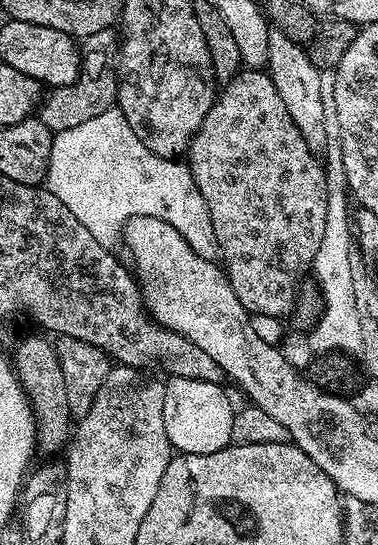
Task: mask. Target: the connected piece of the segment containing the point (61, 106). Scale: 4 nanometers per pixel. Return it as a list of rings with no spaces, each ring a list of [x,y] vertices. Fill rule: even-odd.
[[[105,28],[100,30],[100,34],[92,34],[81,41],[82,65],[76,82],[53,89],[40,104],[40,119],[51,132],[72,130],[72,126],[80,126],[80,122],[88,122],[88,118],[96,118],[96,114],[104,114],[104,110],[115,107],[118,99],[118,78],[112,74],[112,57],[119,43],[114,28]]]

